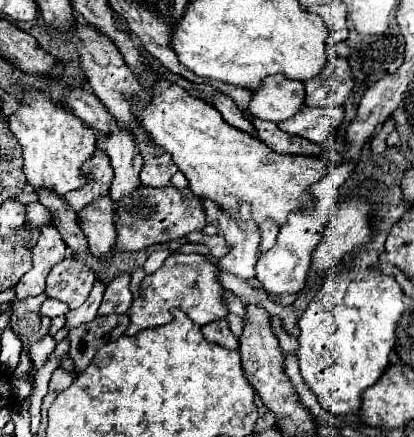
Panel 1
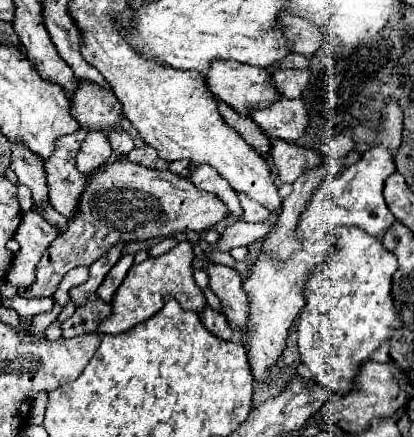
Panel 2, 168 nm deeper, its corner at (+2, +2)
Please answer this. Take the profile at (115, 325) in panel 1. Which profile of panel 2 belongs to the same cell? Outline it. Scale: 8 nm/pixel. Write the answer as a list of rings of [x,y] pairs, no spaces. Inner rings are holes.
[[[95,294],[87,296],[87,302],[75,310],[71,318],[61,324],[63,336],[79,336],[85,332],[97,332],[97,326],[103,318],[111,314],[111,304],[103,302]]]

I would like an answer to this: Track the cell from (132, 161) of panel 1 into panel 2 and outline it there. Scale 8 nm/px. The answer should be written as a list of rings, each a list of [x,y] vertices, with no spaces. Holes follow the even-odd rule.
[[[77,80],[77,90],[71,96],[71,114],[79,126],[89,130],[121,128],[121,104],[109,86],[99,86],[87,80]]]

